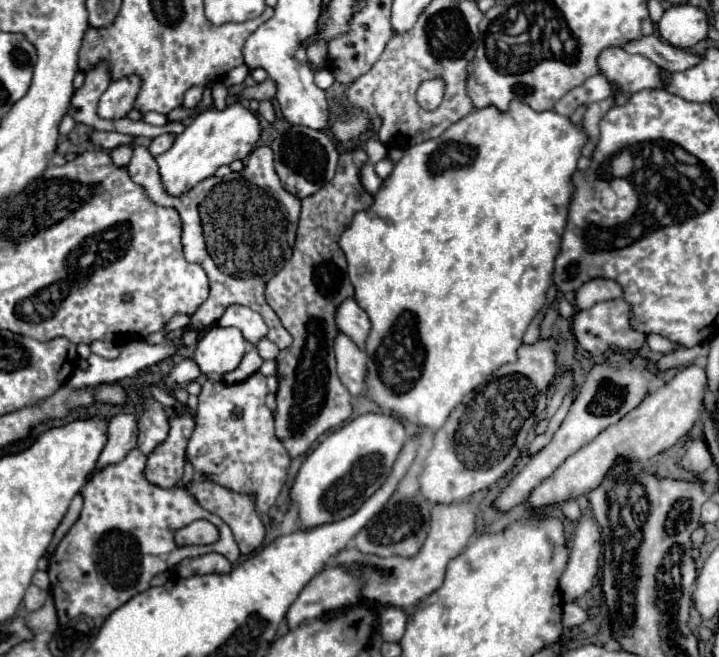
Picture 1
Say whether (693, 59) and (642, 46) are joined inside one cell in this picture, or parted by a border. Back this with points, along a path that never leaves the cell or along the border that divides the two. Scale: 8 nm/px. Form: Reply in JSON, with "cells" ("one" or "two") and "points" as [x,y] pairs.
{"cells":"one","points":[[657,45],[647,42]]}

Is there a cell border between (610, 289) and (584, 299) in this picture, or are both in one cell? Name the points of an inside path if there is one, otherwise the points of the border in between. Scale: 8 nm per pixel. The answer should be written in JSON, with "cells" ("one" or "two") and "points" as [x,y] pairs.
{"cells":"one","points":[[597,295]]}

